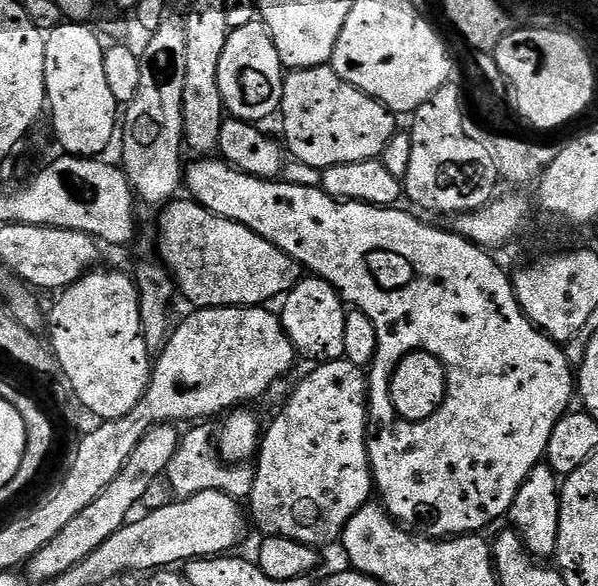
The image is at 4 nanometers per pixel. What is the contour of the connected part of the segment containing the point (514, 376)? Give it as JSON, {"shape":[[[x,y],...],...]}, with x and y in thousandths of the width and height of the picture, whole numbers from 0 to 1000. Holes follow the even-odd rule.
{"shape":[[[329,270],[321,275],[324,280],[308,288],[306,294],[306,314],[313,323],[316,319],[314,333],[321,340],[328,341],[329,346],[336,348],[344,355],[348,362],[356,362],[363,369],[371,369],[380,372],[386,379],[400,379],[406,386],[413,386],[413,392],[420,392],[426,399],[433,399],[440,406],[446,406],[446,413],[453,413],[460,420],[467,420],[467,427],[473,427],[473,433],[480,433],[490,444],[492,451],[503,452],[505,459],[512,466],[533,471],[537,476],[545,478],[548,485],[570,503],[570,510],[577,514],[579,520],[589,522],[595,531],[614,536],[614,543],[620,543],[620,549],[627,556],[627,570],[630,572],[630,602],[624,613],[624,619],[614,635],[614,647],[617,650],[617,795],[624,800],[624,824],[627,828],[629,838],[637,840],[637,848],[634,848],[635,858],[640,862],[645,874],[664,889],[666,894],[676,898],[684,904],[696,904],[702,913],[714,915],[719,918],[756,918],[759,915],[781,915],[786,911],[803,910],[804,901],[811,901],[816,894],[824,894],[831,886],[843,882],[849,875],[853,863],[861,857],[861,843],[868,843],[868,836],[875,829],[875,823],[888,809],[888,802],[896,795],[896,792],[906,790],[911,785],[911,770],[915,768],[915,754],[921,747],[921,734],[928,734],[928,727],[935,718],[938,718],[940,710],[946,708],[953,701],[952,681],[960,681],[962,676],[962,635],[952,630],[952,614],[945,609],[945,601],[933,582],[923,580],[921,575],[913,573],[905,561],[893,556],[891,551],[885,548],[885,541],[871,531],[868,515],[865,514],[865,503],[858,498],[858,481],[853,466],[843,464],[828,445],[823,444],[819,432],[809,423],[803,423],[798,416],[789,416],[788,411],[778,410],[773,403],[766,403],[763,396],[756,392],[746,392],[742,396],[737,389],[722,389],[717,382],[702,382],[694,370],[684,362],[669,362],[669,353],[664,352],[632,352],[627,348],[599,348],[595,345],[572,345],[564,341],[559,334],[548,334],[543,323],[538,319],[515,321],[507,316],[490,316],[478,311],[472,311],[463,304],[438,304],[435,300],[421,300],[411,294],[403,294],[398,287],[391,287],[388,280],[378,280],[375,273],[368,270]],[[709,602],[712,609],[732,614],[744,621],[751,621],[751,648],[746,652],[746,659],[751,660],[751,689],[744,689],[744,696],[736,700],[727,700],[726,703],[716,705],[709,713],[699,713],[689,717],[686,724],[671,724],[671,717],[664,717],[664,710],[657,710],[657,695],[651,691],[651,660],[654,660],[654,652],[657,650],[657,640],[661,631],[667,625],[667,618],[679,611],[689,609],[692,604]]]}

